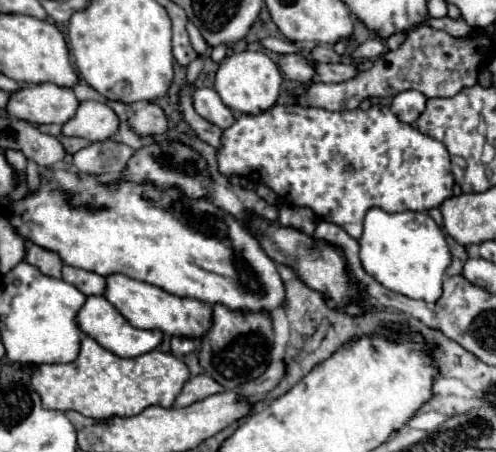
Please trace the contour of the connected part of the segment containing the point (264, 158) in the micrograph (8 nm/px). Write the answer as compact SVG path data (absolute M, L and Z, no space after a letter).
M277 104L255 116L243 114L231 128L223 130L217 164L221 174L247 176L271 188L285 204L311 208L319 220L341 226L355 240L361 238L363 218L369 208L377 206L387 212L427 212L431 208L441 208L441 204L453 196L455 184L445 146L421 134L411 124L399 122L395 114L381 104L371 106L367 112L361 108L351 112L329 112L315 106Z

